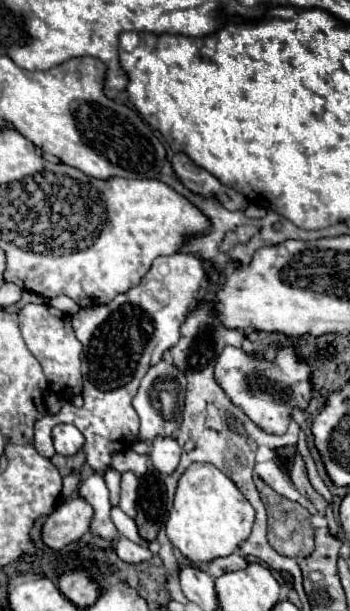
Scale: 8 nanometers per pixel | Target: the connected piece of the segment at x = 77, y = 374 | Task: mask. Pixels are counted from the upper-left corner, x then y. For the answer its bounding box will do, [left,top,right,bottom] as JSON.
[19,304,81,398]

